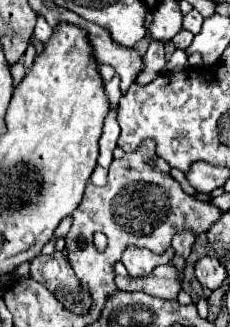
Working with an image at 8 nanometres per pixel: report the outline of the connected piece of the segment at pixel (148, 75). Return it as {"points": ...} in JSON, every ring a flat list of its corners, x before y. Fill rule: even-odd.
{"points":[[151,41,147,53,145,53,145,67,141,69,141,75,137,75,137,83,151,83,155,77,167,71,167,57,165,57,165,45,159,41]]}

